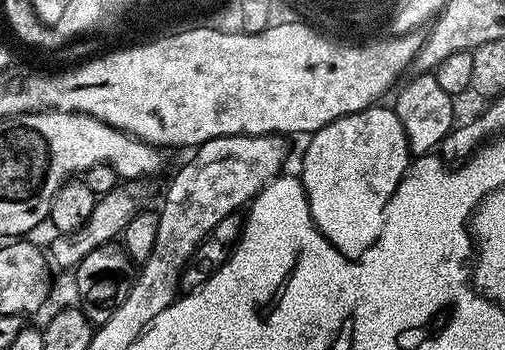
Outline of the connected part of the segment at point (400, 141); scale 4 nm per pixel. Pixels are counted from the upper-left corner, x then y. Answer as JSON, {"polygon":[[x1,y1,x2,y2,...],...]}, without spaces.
{"polygon":[[381,107,364,108,355,114,332,120,308,137,309,145,301,156,299,179,305,188,311,218,323,234,323,238,327,238,327,242,331,242,331,246,335,246,335,250,339,250,339,254,348,260,360,260,362,254,379,238,383,230,387,202,391,202,391,194,395,194,411,163,409,143,407,136,403,134,403,124,393,113,392,107]]}

